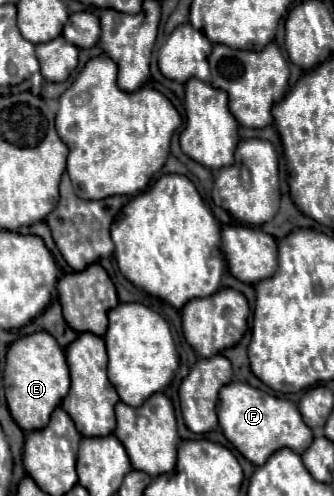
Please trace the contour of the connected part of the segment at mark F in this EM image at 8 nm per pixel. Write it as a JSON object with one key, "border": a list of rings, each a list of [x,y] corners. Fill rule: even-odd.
{"border":[[[233,381],[223,387],[223,391],[219,391],[217,415],[225,437],[253,465],[263,465],[269,455],[283,447],[295,453],[303,453],[313,441],[313,431],[303,423],[295,403],[259,391],[241,381]]]}

